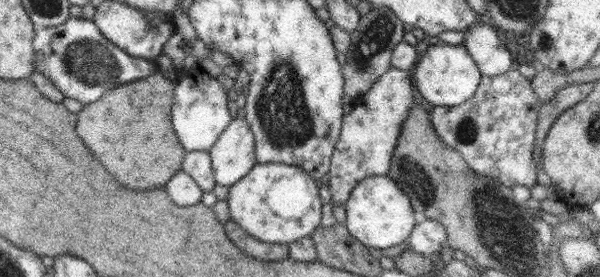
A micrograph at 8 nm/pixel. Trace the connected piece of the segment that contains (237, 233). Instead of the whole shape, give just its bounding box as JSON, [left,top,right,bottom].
[224,220,289,261]

